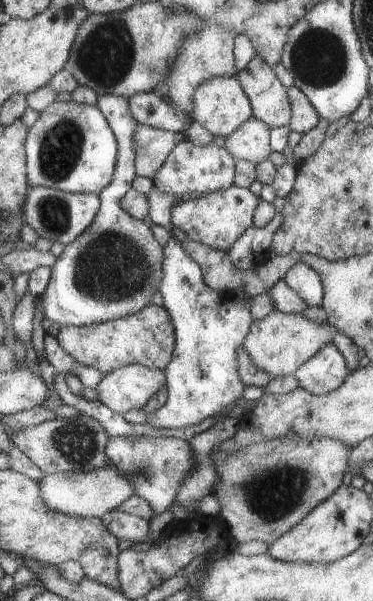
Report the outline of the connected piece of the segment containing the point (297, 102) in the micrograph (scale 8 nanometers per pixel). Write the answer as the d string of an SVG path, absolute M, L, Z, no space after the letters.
M298 87L289 88L289 97L292 98L292 120L288 127L291 132L299 132L303 135L320 123L319 111Z

